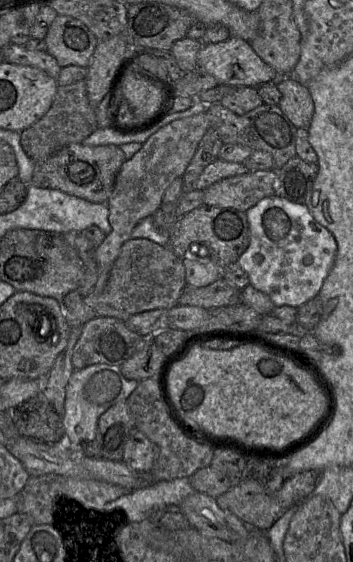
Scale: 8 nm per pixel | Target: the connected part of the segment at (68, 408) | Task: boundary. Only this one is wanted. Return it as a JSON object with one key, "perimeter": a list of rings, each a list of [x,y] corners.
{"perimeter":[[[94,364],[81,370],[74,370],[66,386],[64,414],[64,440],[71,447],[80,447],[84,441],[96,439],[99,417],[114,404],[126,401],[139,381],[126,379],[120,367],[108,364]]]}

